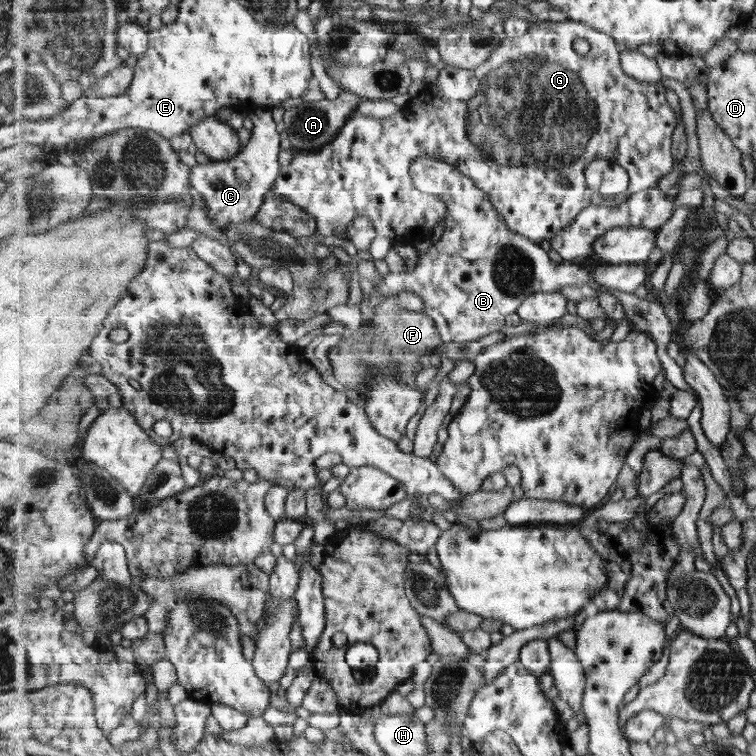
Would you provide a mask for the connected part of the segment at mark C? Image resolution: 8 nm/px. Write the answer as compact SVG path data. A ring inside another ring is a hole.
M269 109L247 111L254 127L251 137L235 157L226 161L211 161L191 167L191 185L203 197L207 206L207 216L220 230L241 221L250 220L260 212L266 197L272 192L280 174L279 154L281 139L277 122Z

